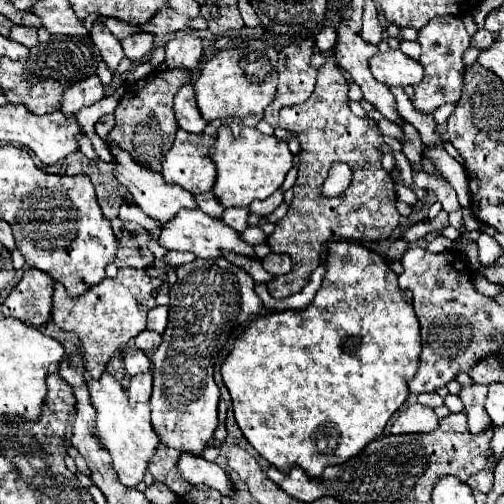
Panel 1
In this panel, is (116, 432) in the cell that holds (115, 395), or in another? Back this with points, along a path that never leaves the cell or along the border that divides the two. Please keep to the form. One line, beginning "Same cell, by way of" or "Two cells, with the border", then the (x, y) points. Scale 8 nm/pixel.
Same cell, by way of (117, 414)

